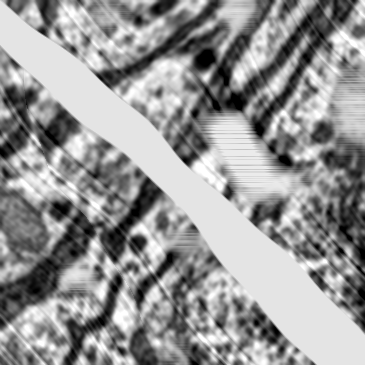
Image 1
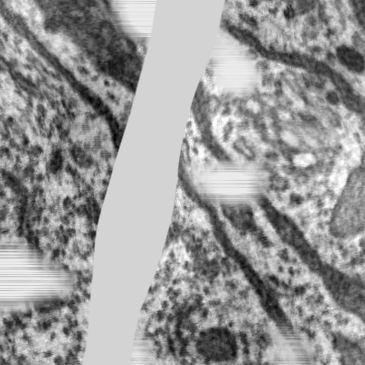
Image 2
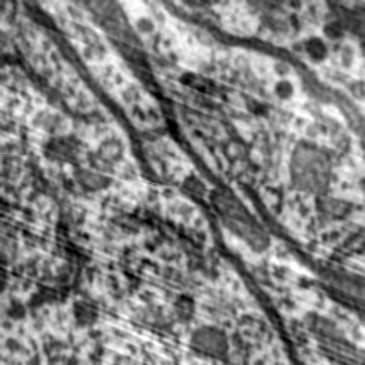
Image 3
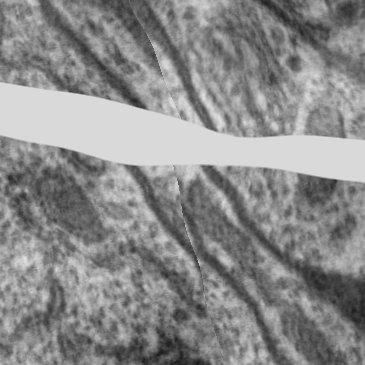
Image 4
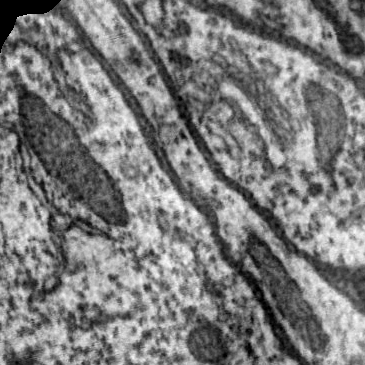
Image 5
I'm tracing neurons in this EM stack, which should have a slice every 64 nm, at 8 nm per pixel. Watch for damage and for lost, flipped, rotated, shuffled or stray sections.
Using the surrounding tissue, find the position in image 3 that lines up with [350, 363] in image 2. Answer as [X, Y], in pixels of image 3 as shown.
[340, 361]

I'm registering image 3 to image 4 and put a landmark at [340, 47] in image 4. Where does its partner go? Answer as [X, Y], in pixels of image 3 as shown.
[328, 68]

